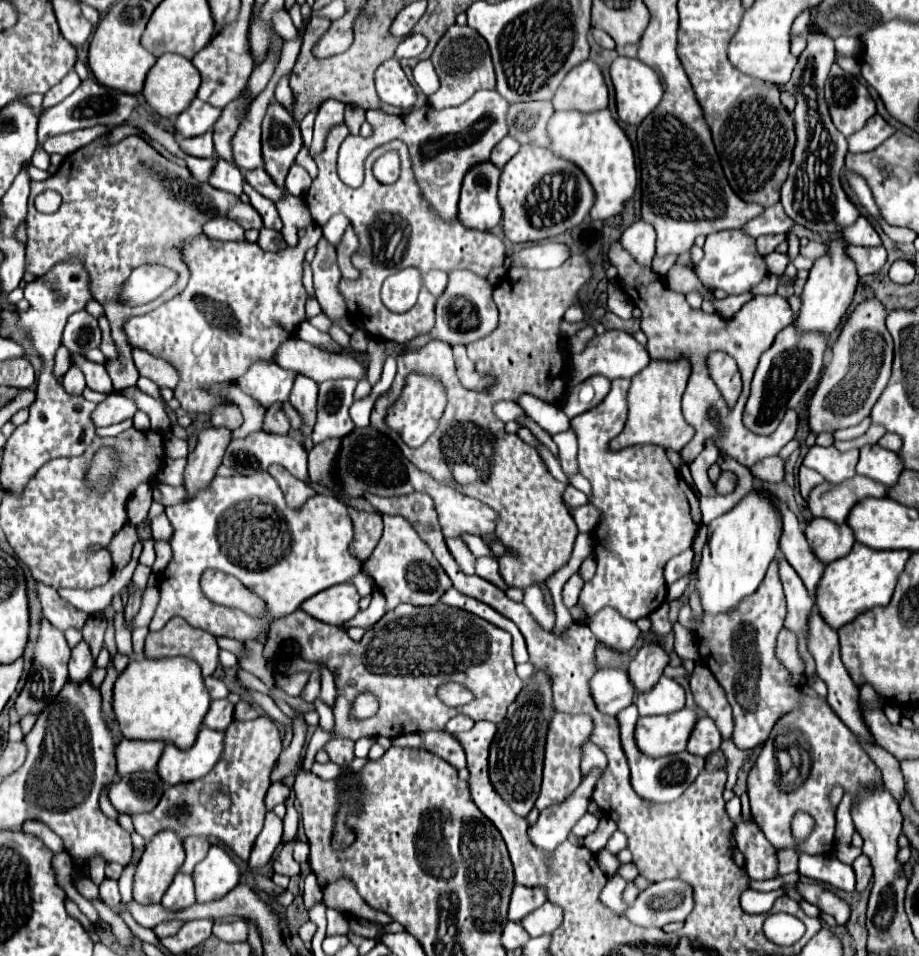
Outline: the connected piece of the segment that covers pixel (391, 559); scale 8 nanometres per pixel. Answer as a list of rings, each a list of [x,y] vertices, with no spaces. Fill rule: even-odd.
[[[384,516],[384,534],[372,556],[366,560],[366,572],[374,578],[376,586],[384,594],[388,608],[396,608],[402,602],[430,606],[436,604],[438,598],[450,588],[450,578],[446,576],[430,548],[400,516]]]

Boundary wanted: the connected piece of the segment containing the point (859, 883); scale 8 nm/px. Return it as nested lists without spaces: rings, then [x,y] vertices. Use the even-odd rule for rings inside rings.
[[[860,854],[854,864],[852,864],[854,872],[856,872],[856,890],[864,892],[868,888],[868,884],[872,882],[872,866],[870,866],[870,858],[865,854]]]

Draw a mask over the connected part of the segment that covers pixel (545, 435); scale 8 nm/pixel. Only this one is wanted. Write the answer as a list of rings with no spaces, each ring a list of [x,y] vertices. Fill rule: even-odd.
[[[521,417],[517,420],[517,422],[522,426],[529,428],[531,432],[550,449],[556,459],[559,460],[558,447],[548,432],[542,429],[529,417]]]

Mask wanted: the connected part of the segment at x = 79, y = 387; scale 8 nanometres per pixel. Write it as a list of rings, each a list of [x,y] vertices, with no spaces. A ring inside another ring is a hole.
[[[72,366],[64,376],[62,376],[62,384],[70,394],[82,394],[84,390],[84,374],[78,366]]]

